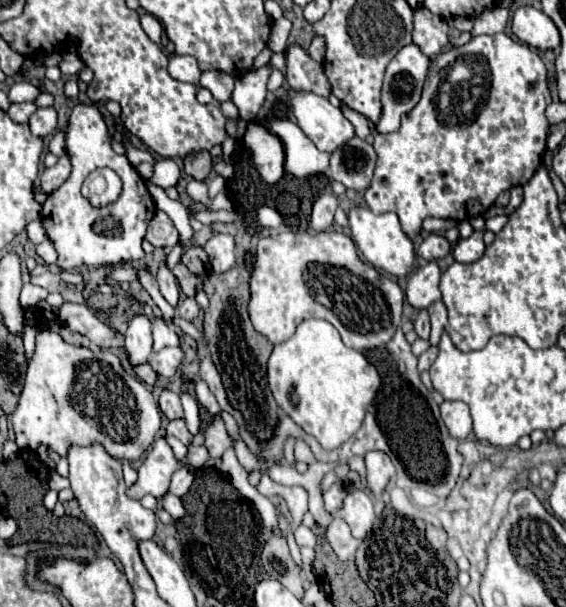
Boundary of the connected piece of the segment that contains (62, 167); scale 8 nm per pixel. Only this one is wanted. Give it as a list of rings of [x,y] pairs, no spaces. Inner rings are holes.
[[[62,155],[54,167],[44,169],[44,173],[40,177],[42,179],[42,191],[44,193],[56,191],[70,177],[70,171],[72,171],[70,159],[68,159],[68,155]]]

